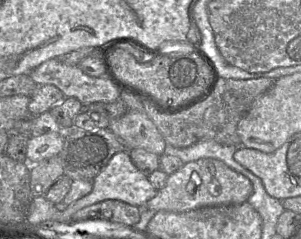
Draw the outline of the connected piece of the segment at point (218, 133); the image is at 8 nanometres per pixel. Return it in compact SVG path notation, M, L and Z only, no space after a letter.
M220 77L213 93L203 102L181 113L167 115L158 112L147 102L136 97L120 93L120 98L128 110L145 112L164 137L166 144L185 148L204 140L214 140L222 145L241 147L237 133L240 120L247 114L252 103L267 92L275 83L273 78L259 79L224 79Z

